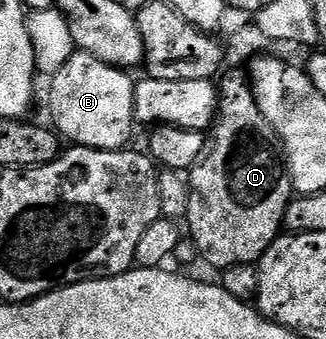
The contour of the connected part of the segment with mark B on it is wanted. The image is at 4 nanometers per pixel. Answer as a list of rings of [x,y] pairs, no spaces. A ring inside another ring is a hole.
[[[73,51],[72,56],[51,77],[52,120],[55,131],[65,141],[82,148],[101,148],[111,152],[123,149],[136,120],[134,94],[136,84],[129,73],[115,68],[88,52]]]

